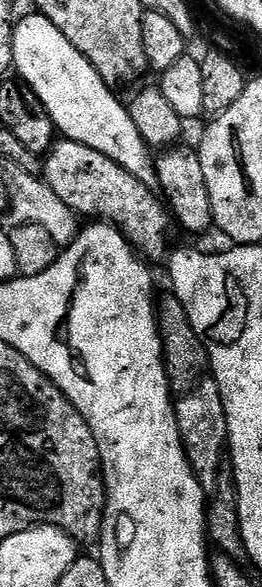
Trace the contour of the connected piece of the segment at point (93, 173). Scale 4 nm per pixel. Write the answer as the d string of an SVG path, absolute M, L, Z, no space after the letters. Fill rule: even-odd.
M60 139L42 161L41 176L53 194L80 217L91 216L87 218L117 224L148 261L156 262L168 255L167 231L171 224L173 228L173 217L166 203L157 195L156 189L137 182L129 170L105 154L81 142Z

